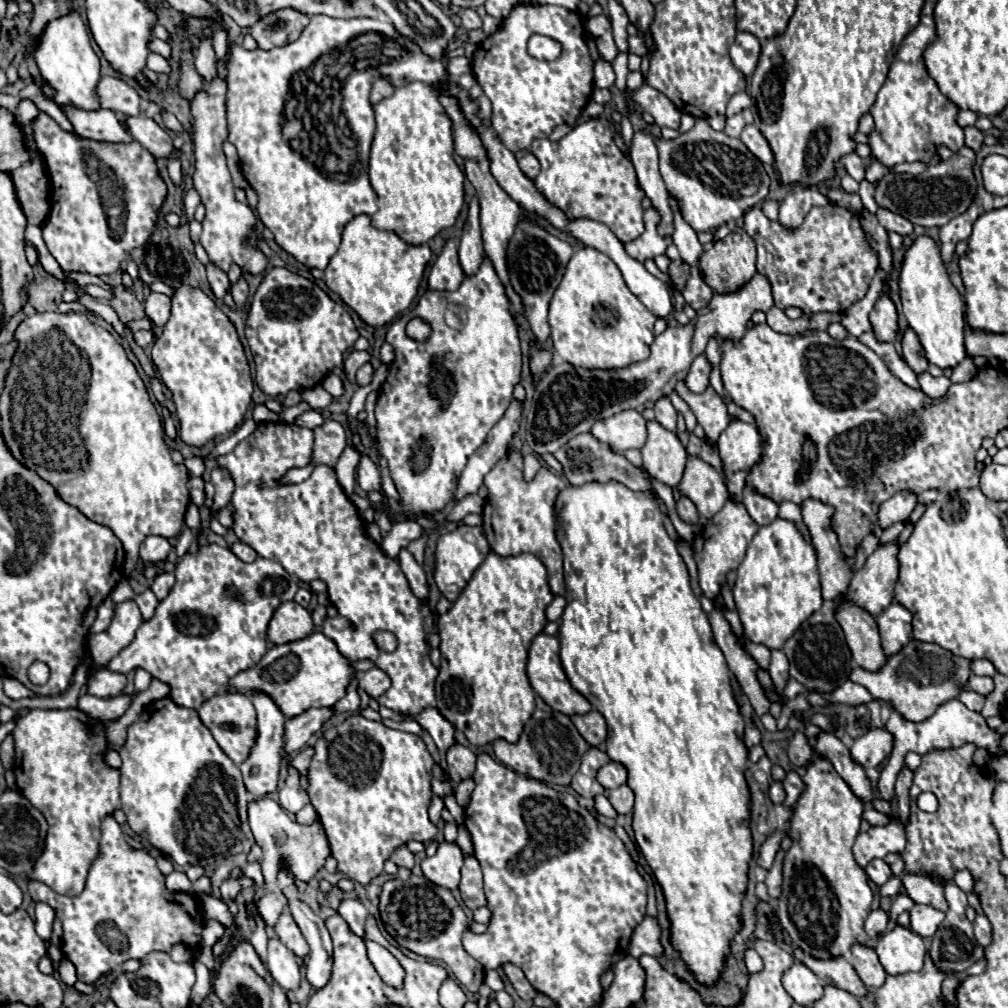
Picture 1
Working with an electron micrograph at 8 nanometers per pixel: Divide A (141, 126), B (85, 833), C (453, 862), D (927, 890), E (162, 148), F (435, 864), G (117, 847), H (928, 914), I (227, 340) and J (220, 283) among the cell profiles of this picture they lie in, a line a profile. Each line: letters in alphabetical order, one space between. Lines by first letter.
A E
B
C F
D
G
H
I
J

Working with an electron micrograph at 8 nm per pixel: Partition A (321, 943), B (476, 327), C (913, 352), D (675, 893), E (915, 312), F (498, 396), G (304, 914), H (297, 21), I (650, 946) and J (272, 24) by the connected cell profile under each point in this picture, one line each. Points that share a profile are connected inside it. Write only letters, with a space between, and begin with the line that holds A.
A G
B F
C
D
E
H J
I

